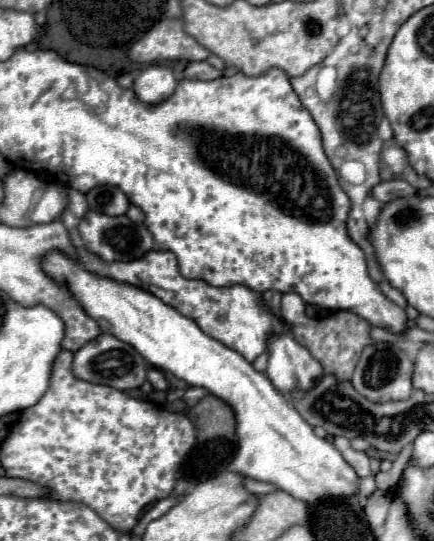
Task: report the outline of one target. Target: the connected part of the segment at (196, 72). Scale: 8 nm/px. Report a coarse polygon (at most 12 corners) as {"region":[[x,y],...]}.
{"region":[[207,61],[189,63],[185,77],[213,81],[223,77],[223,71]]}

